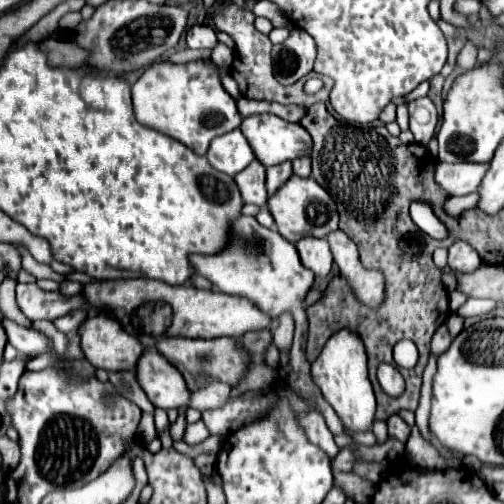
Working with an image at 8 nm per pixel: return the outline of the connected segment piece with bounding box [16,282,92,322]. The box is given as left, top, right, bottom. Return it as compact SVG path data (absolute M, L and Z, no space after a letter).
M16 284L16 302L30 320L56 320L70 310L86 308L92 314L90 304L82 296L62 296L60 292L40 290L36 284Z

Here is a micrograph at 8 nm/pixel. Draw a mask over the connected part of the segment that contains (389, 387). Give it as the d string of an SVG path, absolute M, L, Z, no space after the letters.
M390 364L378 366L378 380L380 380L380 386L384 388L384 392L390 396L400 396L404 392L404 378Z

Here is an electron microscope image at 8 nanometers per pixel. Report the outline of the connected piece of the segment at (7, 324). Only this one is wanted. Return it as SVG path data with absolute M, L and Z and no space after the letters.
M8 318L2 320L2 326L6 330L8 342L18 352L28 354L30 358L34 358L38 354L48 354L52 350L52 340L46 340L46 336L40 334L40 332L34 332L30 328L24 328L24 326L18 326L16 322L12 322Z

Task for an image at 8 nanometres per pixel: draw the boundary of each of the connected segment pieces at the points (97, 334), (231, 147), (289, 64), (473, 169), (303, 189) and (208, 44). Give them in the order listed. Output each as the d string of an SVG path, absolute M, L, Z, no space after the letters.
M92 314L88 316L80 328L78 328L78 334L80 334L80 348L86 356L86 360L94 366L94 368L102 368L106 372L112 372L112 370L134 370L136 368L136 362L144 350L144 346L140 346L140 342L136 342L136 338L132 338L130 334L126 334L122 330L122 326L118 326L116 318L108 316L108 314Z
M236 128L236 130L232 130L232 134L214 138L210 142L206 158L212 168L216 168L228 176L234 176L254 160L254 152L250 150L244 134Z
M300 28L290 30L286 42L272 48L274 76L280 84L294 84L306 76L316 60L316 42Z
M438 162L436 164L436 182L442 188L446 188L452 196L464 196L464 194L478 190L486 172L488 172L486 164Z
M292 174L270 198L268 198L268 210L276 222L276 230L290 242L298 242L304 236L314 236L316 238L326 238L332 230L338 228L338 210L336 204L332 202L330 194L310 176L310 178L300 178Z
M194 24L186 32L186 42L190 48L214 48L218 44L216 32L206 24Z

